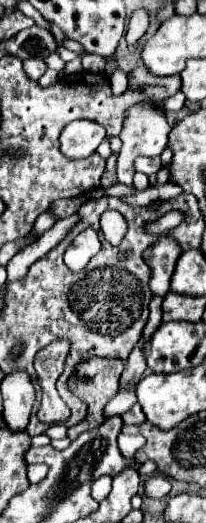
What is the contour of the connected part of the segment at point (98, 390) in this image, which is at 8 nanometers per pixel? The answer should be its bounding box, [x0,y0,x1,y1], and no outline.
[67,358,123,440]

